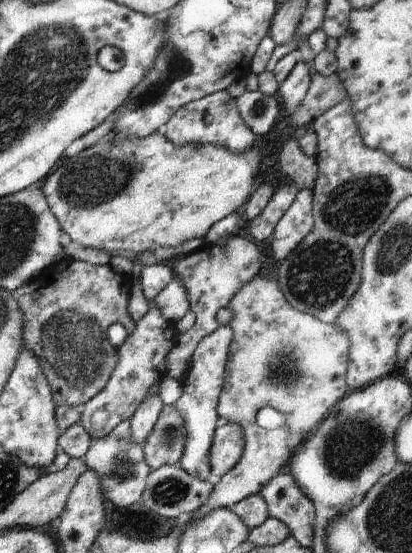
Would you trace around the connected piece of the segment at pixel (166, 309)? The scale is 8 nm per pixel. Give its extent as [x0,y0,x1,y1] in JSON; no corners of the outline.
[153,277,190,323]

